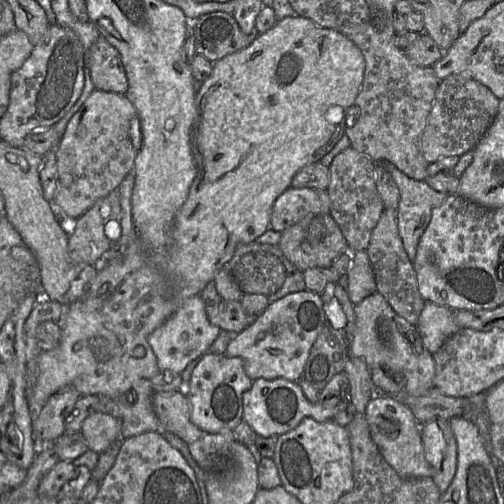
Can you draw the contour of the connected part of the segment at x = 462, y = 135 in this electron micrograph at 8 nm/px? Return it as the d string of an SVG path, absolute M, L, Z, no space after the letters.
M453 75L440 82L426 126L420 137L425 161L429 164L447 156L460 157L473 151L489 127L499 108L498 99L486 86L463 75Z

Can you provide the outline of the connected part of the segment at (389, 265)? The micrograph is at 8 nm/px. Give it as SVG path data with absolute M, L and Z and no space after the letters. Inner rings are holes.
M384 209L372 231L370 243L366 251L373 269L377 291L400 317L416 326L426 301L418 290L413 263L409 260L399 236L397 210Z

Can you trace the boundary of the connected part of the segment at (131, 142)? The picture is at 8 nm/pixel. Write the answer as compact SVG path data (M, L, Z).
M95 88L68 122L55 149L58 183L52 204L77 220L99 199L118 188L133 170L140 148L140 121L131 101L125 95Z

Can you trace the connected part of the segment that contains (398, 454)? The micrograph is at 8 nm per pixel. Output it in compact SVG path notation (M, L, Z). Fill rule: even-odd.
M374 396L365 410L372 440L385 461L404 478L431 477L431 469L425 459L419 422L411 410L393 396Z

